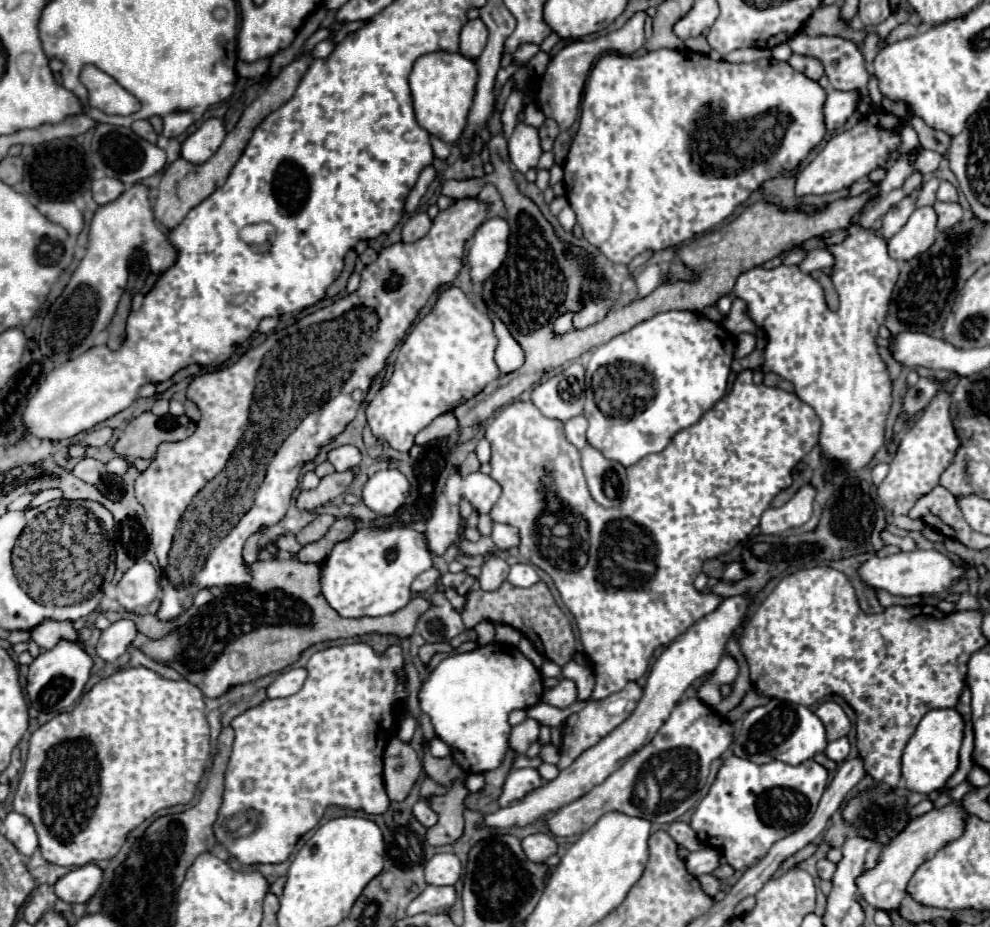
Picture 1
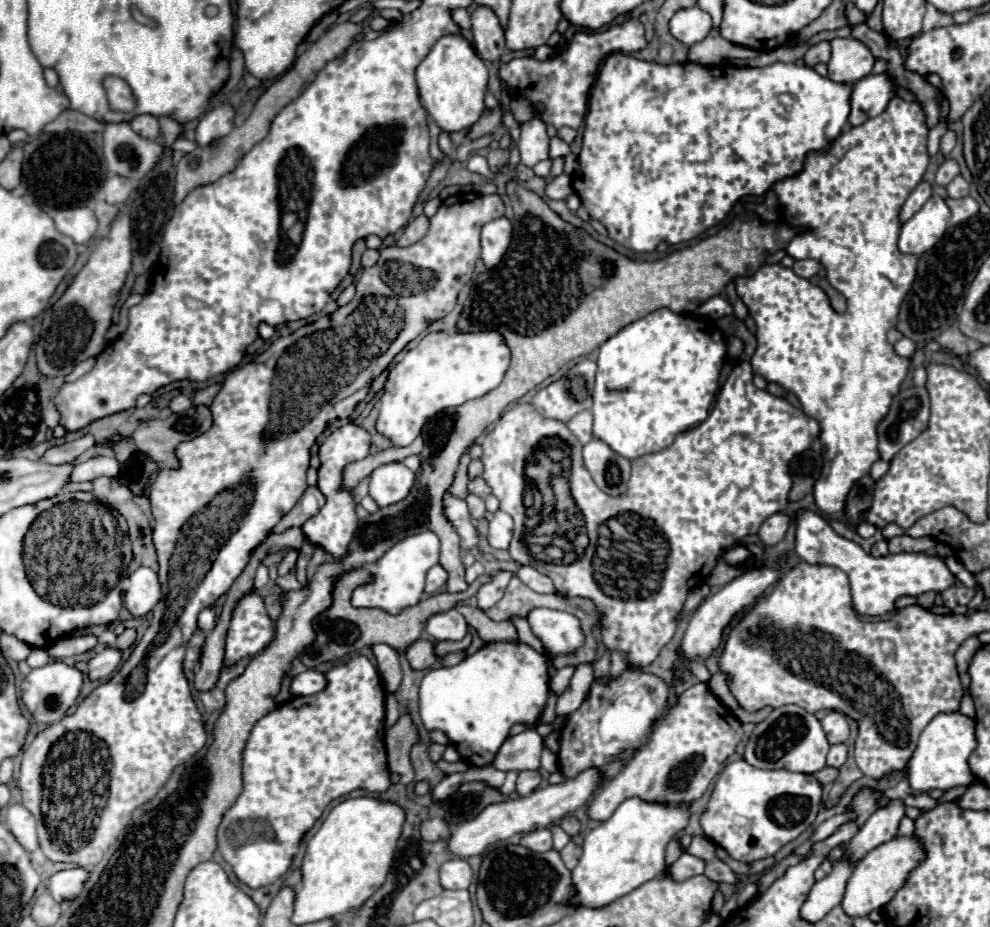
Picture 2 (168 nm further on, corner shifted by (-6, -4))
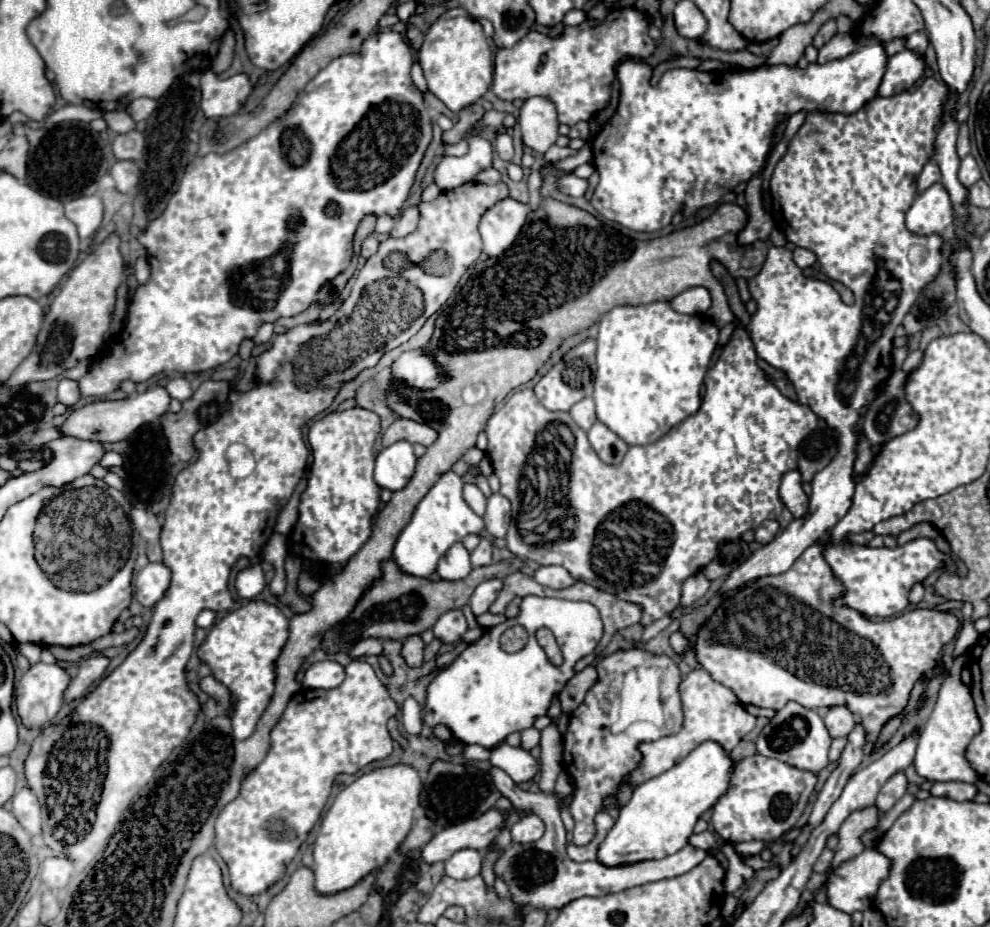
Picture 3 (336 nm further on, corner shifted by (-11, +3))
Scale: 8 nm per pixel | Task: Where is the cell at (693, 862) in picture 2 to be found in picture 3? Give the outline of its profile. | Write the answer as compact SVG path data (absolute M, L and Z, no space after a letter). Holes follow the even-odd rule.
M491 766L489 776L493 778L493 784L497 790L511 800L515 808L525 810L539 816L545 822L545 833L541 840L531 844L511 844L501 852L497 862L493 864L493 872L497 878L505 880L509 888L509 898L513 904L521 910L529 908L545 908L545 910L561 910L565 904L581 898L581 896L605 896L611 892L621 892L633 886L641 886L647 882L657 882L665 878L675 878L685 872L689 872L693 866L701 864L707 856L705 850L693 848L691 844L683 846L677 854L671 854L663 860L647 860L631 866L617 866L607 868L599 862L573 862L565 852L565 828L559 818L557 810L557 798L553 794L533 794L517 788L517 784L509 778L507 772L503 772L497 766Z

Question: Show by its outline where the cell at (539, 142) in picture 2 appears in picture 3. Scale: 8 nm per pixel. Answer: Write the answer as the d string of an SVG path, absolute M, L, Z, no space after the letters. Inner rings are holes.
M529 98L519 116L519 128L523 144L533 152L543 154L557 140L557 112L551 100L547 98Z

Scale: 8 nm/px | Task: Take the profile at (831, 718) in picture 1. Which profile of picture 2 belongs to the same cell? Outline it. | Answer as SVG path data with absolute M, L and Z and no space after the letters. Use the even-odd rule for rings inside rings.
M828 711L822 719L822 727L824 727L824 733L832 745L844 743L848 739L848 733L850 733L848 721L846 721L846 715L840 711Z

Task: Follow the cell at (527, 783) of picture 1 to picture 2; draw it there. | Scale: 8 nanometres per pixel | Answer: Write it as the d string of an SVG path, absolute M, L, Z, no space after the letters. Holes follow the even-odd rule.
M520 771L518 779L516 779L516 791L520 795L528 795L540 785L540 781L542 781L542 777L538 771Z

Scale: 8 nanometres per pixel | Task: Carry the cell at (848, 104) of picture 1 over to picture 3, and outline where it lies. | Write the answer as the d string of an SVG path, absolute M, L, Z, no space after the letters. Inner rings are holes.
M901 50L899 54L891 56L883 74L883 80L877 88L877 96L895 96L909 90L925 70L925 62L911 50Z

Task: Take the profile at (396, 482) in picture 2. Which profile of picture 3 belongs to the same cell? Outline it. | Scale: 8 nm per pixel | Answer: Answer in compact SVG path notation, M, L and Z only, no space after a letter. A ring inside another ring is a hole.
M395 442L383 448L375 460L375 482L381 488L397 492L405 488L415 472L417 458L409 442Z

